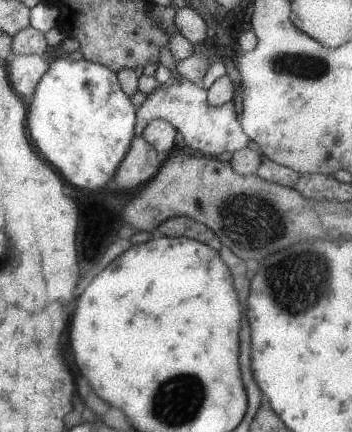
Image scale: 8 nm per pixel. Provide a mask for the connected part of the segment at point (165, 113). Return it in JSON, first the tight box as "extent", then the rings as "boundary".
{"extent":[136,80,252,157],"boundary":[[[189,80],[172,81],[161,84],[155,92],[146,96],[145,102],[137,109],[136,135],[141,135],[151,120],[166,120],[181,132],[187,145],[200,150],[205,156],[217,157],[225,152],[237,152],[252,145],[248,133],[240,122],[237,102],[229,101],[214,107],[207,102],[207,92],[201,83]]]}

